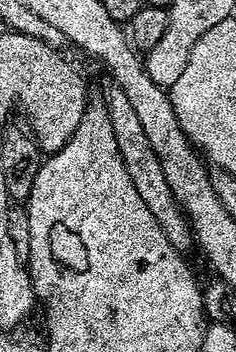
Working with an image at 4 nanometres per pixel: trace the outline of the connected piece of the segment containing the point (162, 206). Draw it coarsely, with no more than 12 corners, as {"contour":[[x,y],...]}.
{"contour":[[115,83],[104,104],[140,199],[168,243],[195,237],[136,109]]}

